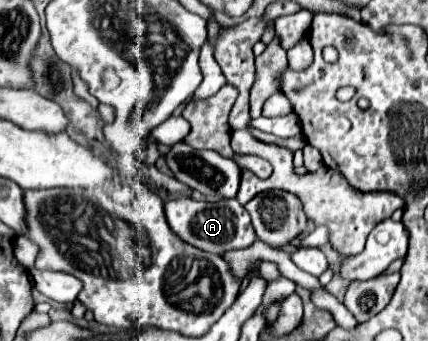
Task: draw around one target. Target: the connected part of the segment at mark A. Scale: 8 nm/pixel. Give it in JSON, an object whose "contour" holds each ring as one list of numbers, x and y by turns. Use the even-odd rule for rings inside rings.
{"contour":[[181,197,165,205,165,217,173,233,177,233,185,243,209,253,221,255,221,251,249,247,251,243,257,241,257,235,251,225,251,217,237,199,221,199,215,203,205,203,205,201]]}

